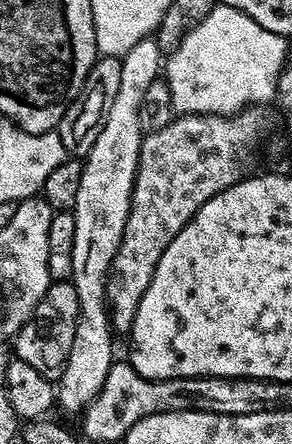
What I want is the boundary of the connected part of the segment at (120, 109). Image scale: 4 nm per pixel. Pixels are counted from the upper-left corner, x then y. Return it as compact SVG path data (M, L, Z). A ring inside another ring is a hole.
M155 38L138 42L120 61L122 82L118 94L104 119L94 146L83 157L82 183L78 186L78 202L70 210L74 218L74 254L70 282L78 290L78 326L74 330L74 343L70 345L70 358L66 358L64 369L55 381L56 404L64 412L83 413L84 407L102 390L114 362L112 339L114 333L110 323L106 282L114 254L126 228L130 212L134 178L138 170L140 144L145 134L138 126L138 106L146 86L158 79L162 72L162 50Z

